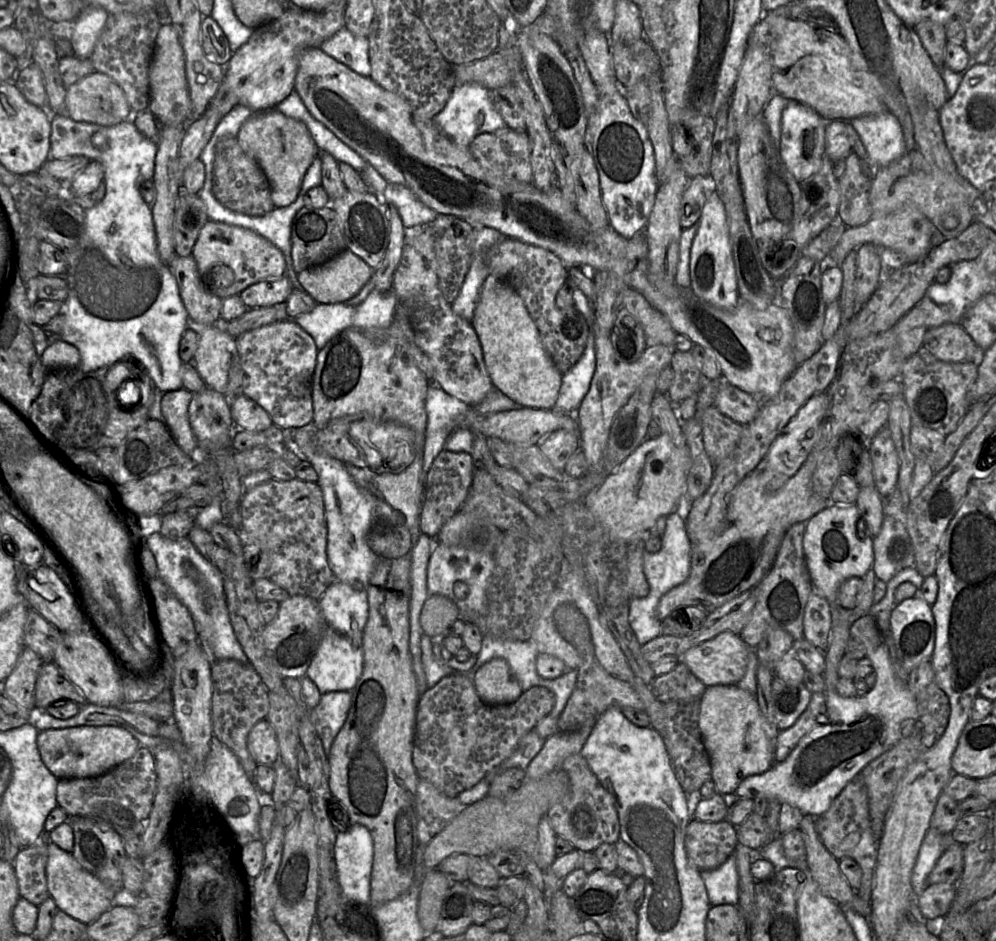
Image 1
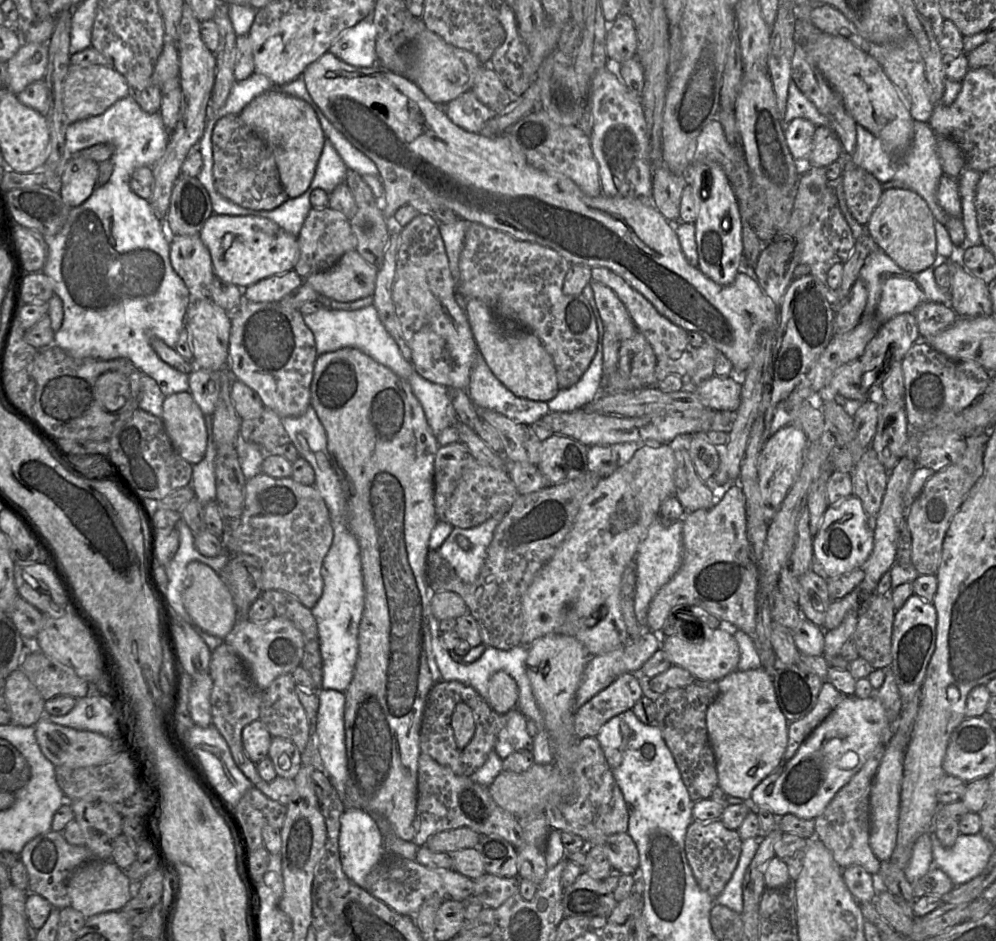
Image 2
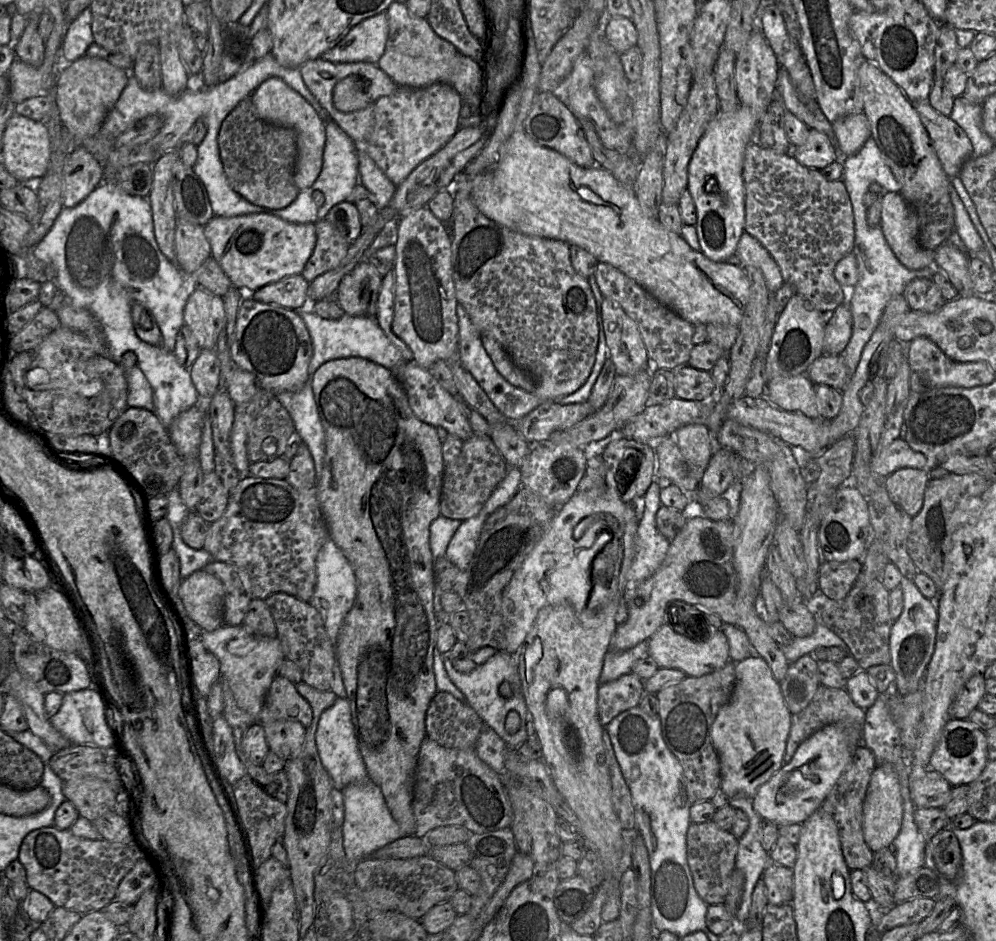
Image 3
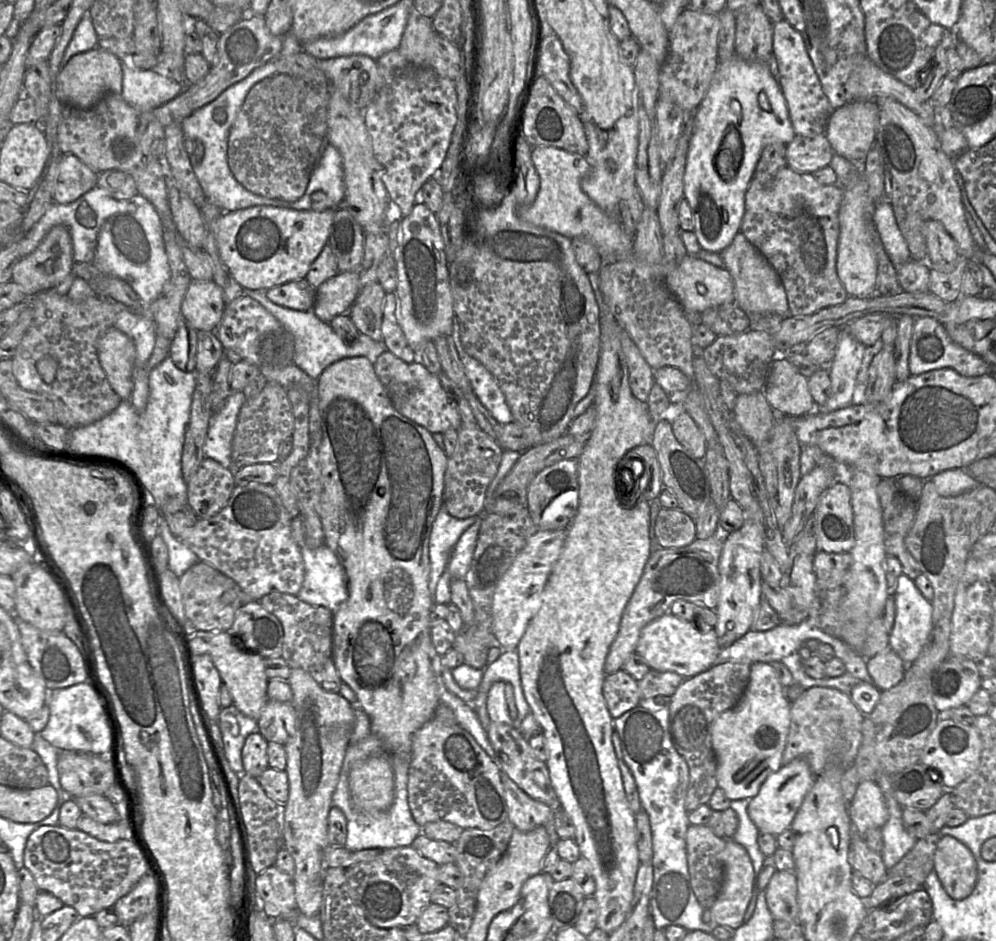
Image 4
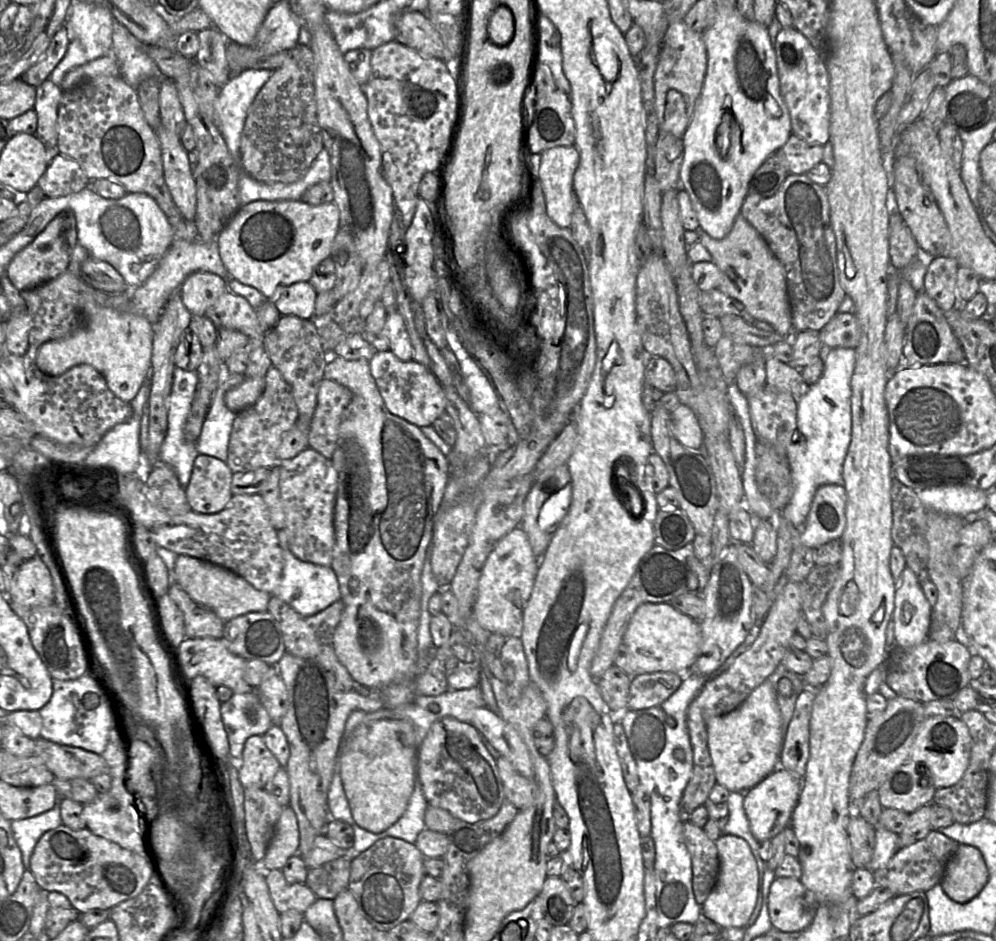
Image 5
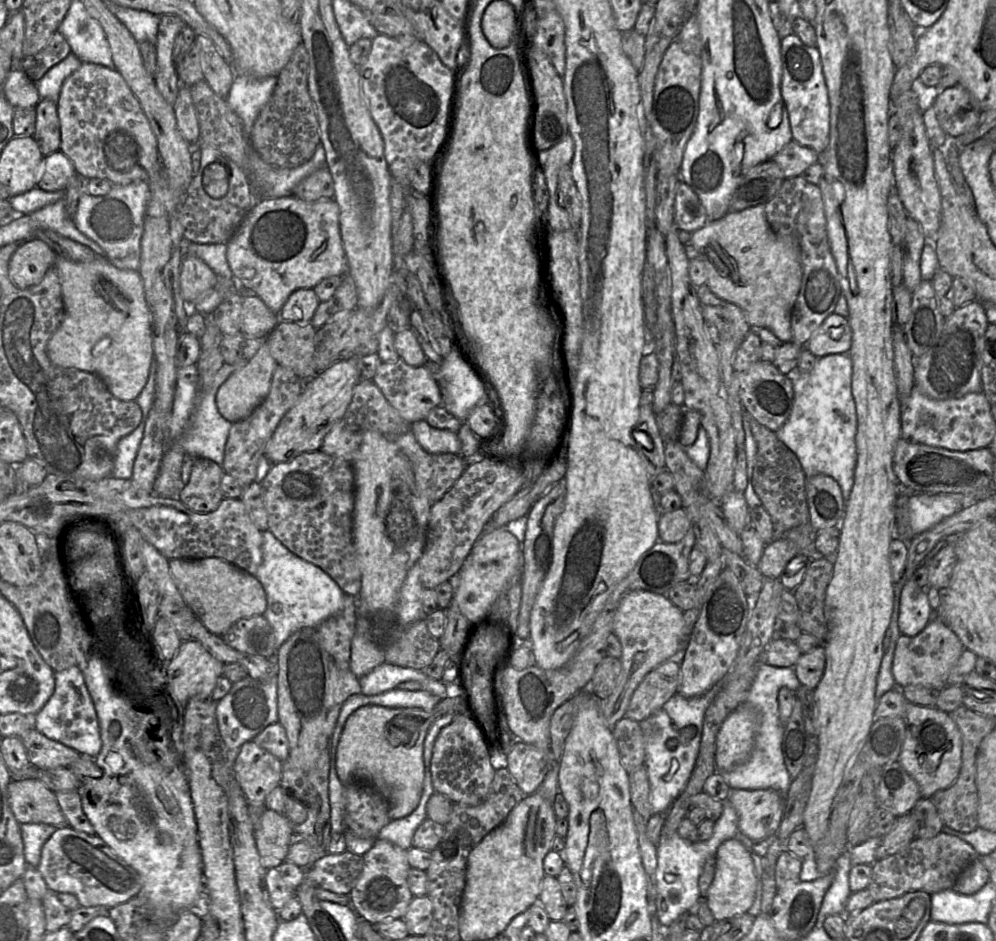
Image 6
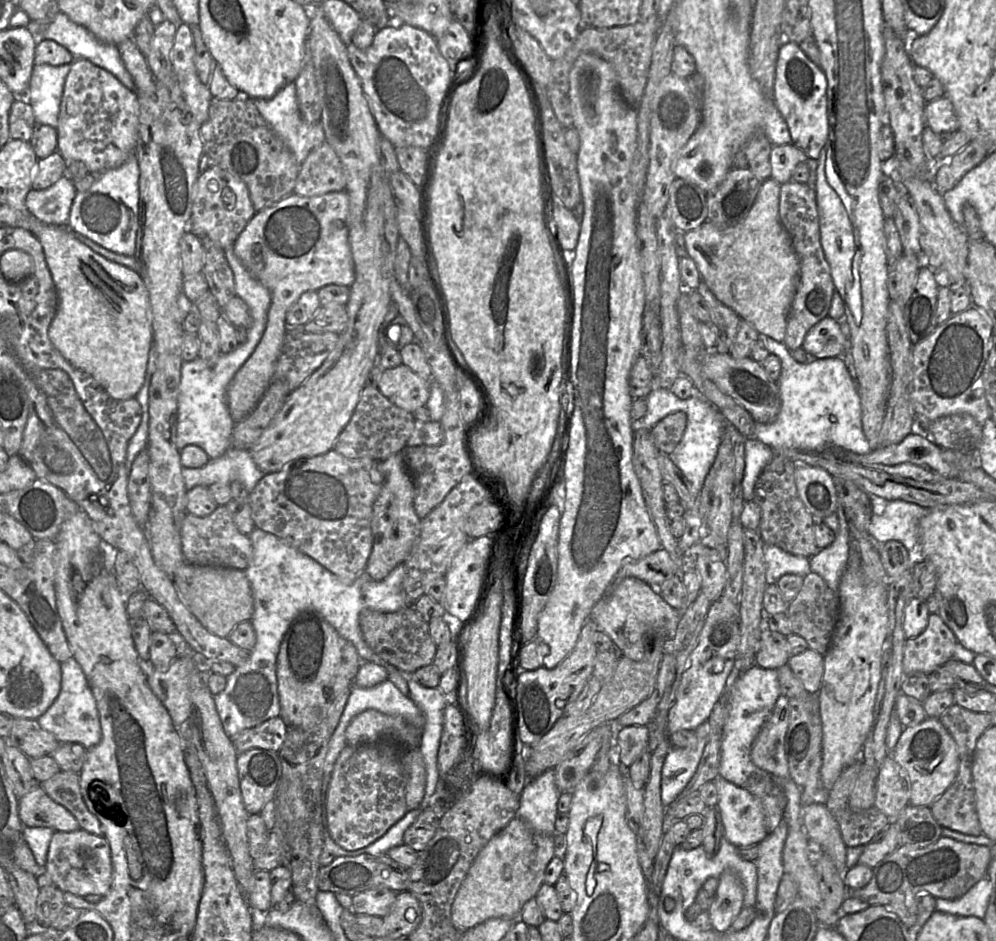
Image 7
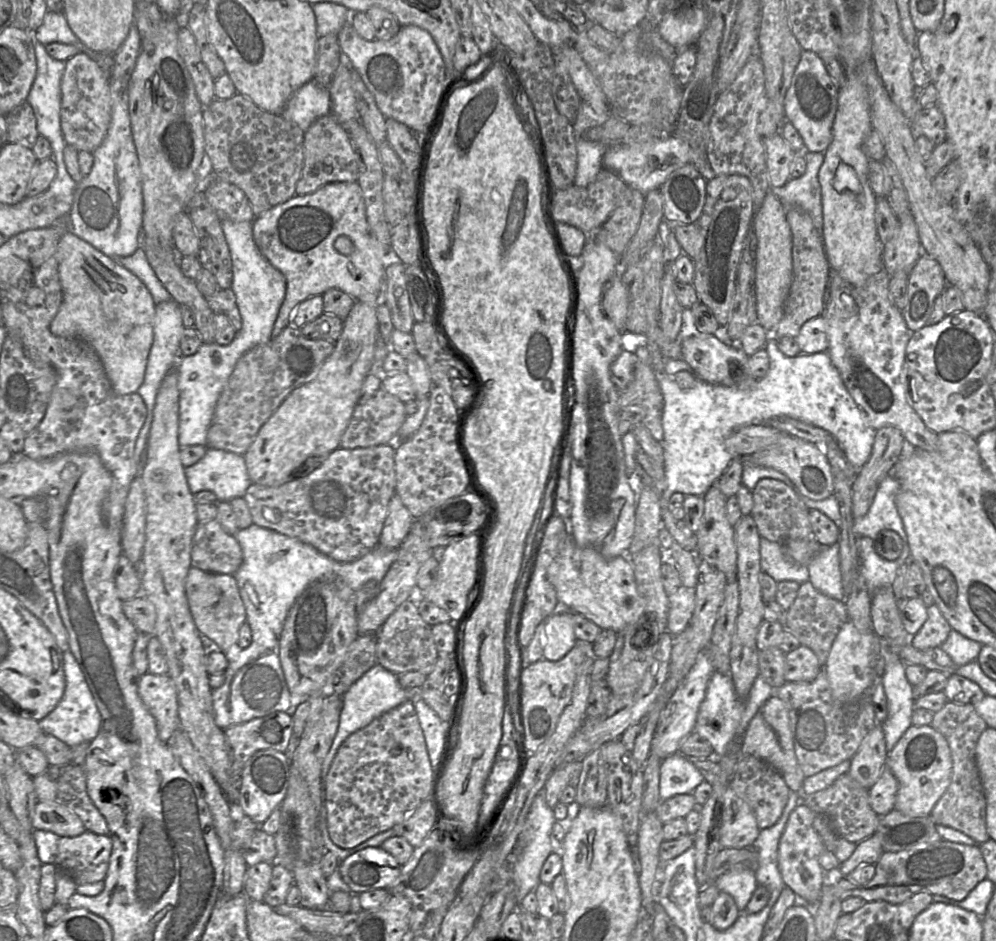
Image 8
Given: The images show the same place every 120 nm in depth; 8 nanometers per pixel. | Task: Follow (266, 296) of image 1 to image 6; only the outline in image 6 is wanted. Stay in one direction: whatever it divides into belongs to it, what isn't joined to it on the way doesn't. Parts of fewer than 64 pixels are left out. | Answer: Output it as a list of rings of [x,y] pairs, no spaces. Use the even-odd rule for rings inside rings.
[[[312,288],[295,290],[279,311],[282,321],[311,321],[320,301]]]

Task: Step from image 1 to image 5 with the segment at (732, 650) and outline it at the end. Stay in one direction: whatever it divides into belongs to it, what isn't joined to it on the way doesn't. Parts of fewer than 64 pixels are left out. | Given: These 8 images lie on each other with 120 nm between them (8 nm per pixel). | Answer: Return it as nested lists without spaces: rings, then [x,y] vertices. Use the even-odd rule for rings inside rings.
[[[644,603],[633,614],[623,637],[631,653],[633,675],[654,672],[690,672],[700,650],[701,629],[697,621],[674,609],[670,603]]]

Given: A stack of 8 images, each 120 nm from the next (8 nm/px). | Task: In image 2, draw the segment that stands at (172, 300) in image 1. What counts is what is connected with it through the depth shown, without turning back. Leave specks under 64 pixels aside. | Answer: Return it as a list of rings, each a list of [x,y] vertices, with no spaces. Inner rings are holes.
[[[133,91],[102,115],[68,124],[67,154],[97,144],[112,144],[114,168],[105,185],[95,189],[79,207],[71,208],[69,213],[74,218],[67,218],[59,233],[44,237],[48,247],[42,270],[53,281],[54,294],[63,302],[63,322],[53,345],[76,358],[128,358],[157,382],[165,397],[189,391],[189,375],[163,361],[152,348],[151,338],[158,337],[175,348],[193,300],[171,265],[167,221],[157,218],[149,200],[136,195],[129,181],[135,169],[157,163],[170,135],[161,113],[143,111]]]

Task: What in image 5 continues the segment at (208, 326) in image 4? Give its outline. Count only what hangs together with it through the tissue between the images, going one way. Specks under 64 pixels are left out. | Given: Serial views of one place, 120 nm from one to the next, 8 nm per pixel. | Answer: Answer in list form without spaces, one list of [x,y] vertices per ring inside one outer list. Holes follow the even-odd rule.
[[[208,272],[190,274],[179,288],[182,303],[192,316],[204,316],[206,310],[226,291],[227,281]]]

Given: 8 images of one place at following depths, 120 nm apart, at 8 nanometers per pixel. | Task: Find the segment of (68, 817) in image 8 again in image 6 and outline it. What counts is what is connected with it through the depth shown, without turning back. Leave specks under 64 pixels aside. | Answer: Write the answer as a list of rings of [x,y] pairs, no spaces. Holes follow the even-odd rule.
[[[40,779],[11,780],[7,787],[8,802],[19,824],[46,823],[66,826],[56,794]]]

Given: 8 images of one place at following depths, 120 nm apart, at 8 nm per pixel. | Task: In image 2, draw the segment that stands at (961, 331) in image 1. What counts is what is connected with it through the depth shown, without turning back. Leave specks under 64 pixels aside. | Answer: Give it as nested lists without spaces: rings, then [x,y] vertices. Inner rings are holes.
[[[925,302],[914,311],[922,339],[929,339],[950,327],[959,318],[952,307],[937,302]]]

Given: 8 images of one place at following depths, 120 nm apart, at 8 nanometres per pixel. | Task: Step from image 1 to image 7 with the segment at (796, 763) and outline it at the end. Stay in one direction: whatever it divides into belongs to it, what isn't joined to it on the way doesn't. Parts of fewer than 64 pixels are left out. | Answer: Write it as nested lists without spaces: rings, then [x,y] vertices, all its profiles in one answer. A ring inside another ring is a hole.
[[[720,775],[713,782],[718,793],[723,836],[738,848],[759,844],[768,835],[760,801]]]

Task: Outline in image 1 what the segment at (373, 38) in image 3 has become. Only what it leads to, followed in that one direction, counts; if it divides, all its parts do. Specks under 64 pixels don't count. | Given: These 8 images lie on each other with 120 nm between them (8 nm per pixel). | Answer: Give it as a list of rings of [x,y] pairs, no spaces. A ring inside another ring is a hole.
[[[345,27],[326,40],[321,49],[361,76],[370,77],[369,39],[354,35]]]

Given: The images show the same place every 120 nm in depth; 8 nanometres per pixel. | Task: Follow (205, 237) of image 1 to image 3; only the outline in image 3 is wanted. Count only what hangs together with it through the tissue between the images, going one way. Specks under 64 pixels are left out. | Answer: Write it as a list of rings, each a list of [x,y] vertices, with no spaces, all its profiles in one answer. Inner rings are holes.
[[[264,213],[235,217],[214,216],[204,226],[204,234],[211,247],[211,256],[230,279],[232,285],[240,290],[242,297],[251,297],[252,291],[267,284],[289,276],[302,274],[316,244],[314,223],[290,223],[277,216]]]

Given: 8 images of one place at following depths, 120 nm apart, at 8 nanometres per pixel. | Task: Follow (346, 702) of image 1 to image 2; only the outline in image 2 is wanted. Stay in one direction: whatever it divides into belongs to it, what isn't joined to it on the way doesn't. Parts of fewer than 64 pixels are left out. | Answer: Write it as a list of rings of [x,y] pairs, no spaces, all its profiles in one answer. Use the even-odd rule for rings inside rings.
[[[318,690],[319,707],[315,733],[320,760],[338,797],[345,801],[347,754],[345,745],[345,692]]]

